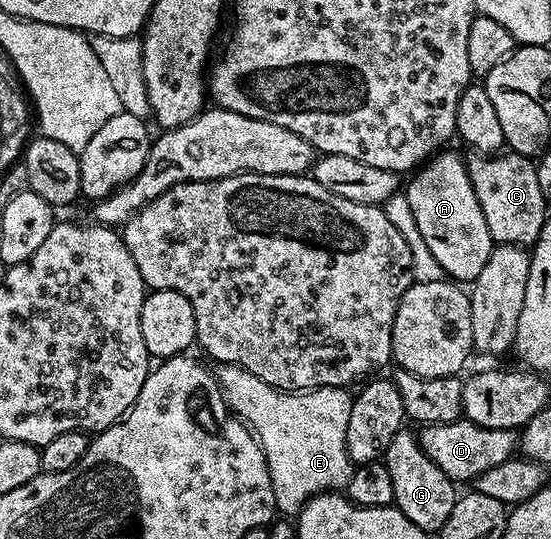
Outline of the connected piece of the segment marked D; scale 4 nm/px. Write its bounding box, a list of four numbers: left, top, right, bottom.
[420,420,519,484]

